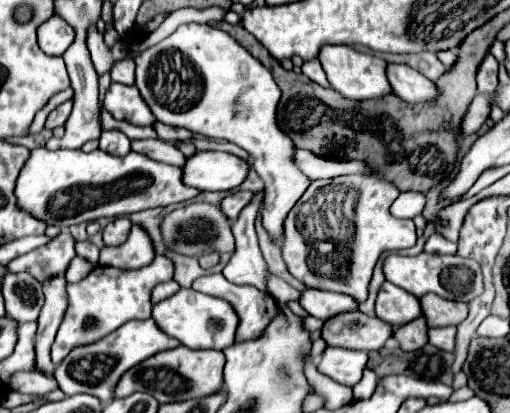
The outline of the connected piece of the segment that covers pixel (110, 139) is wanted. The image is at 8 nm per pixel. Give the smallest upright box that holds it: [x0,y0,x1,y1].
[100,130,130,156]

